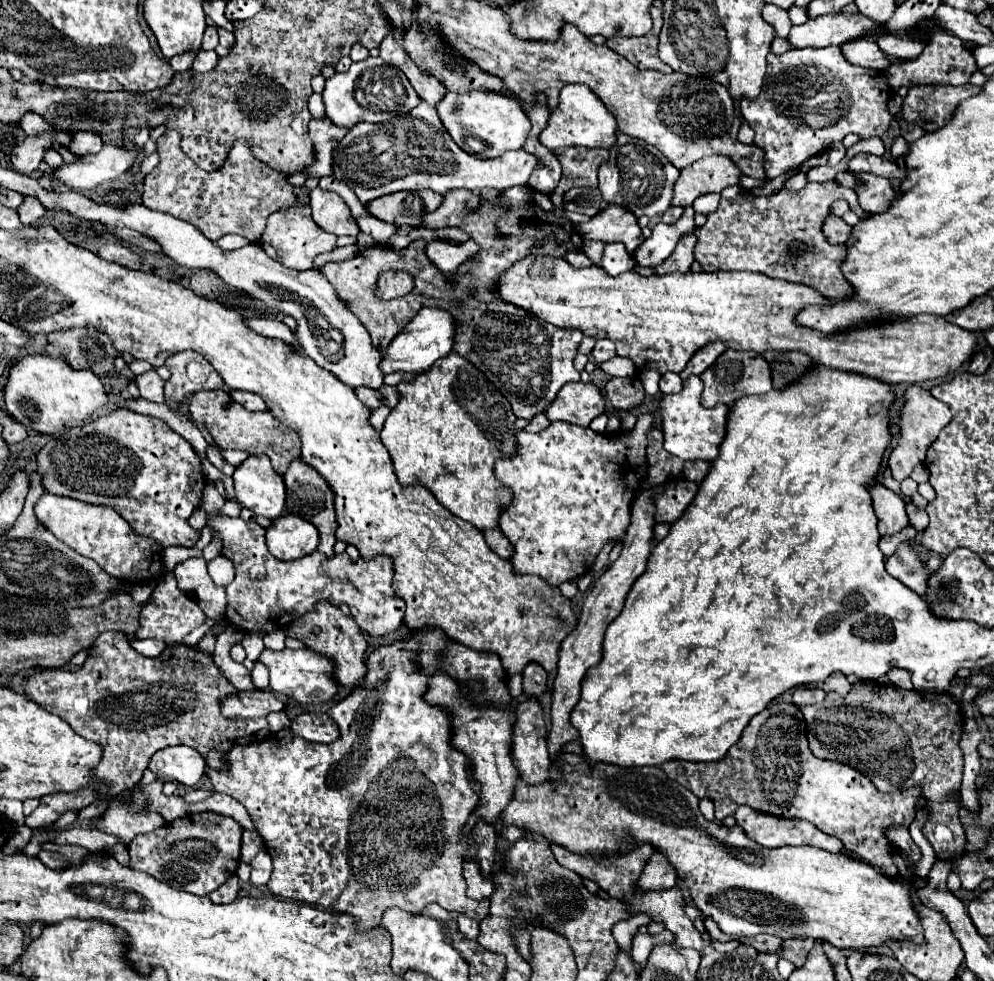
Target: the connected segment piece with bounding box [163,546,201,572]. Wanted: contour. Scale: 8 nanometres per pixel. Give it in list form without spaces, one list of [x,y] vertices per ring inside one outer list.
[[[173,546],[173,548],[165,548],[163,550],[163,564],[165,564],[165,570],[171,572],[179,562],[191,558],[191,556],[201,556],[201,550],[199,548],[179,548],[179,546]]]

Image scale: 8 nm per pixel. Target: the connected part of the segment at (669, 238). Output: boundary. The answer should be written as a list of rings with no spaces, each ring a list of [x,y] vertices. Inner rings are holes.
[[[689,206],[685,208],[683,216],[675,222],[675,224],[657,224],[653,228],[651,238],[647,238],[631,256],[635,258],[637,266],[649,266],[655,268],[659,266],[665,258],[669,258],[669,254],[675,250],[679,238],[683,234],[691,234],[695,230],[695,222],[693,222],[695,210]]]

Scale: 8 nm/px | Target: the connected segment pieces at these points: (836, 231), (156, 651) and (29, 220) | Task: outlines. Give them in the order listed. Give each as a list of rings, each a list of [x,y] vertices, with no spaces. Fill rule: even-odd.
[[[829,214],[825,224],[823,224],[823,234],[825,234],[829,244],[845,244],[845,240],[851,234],[851,226],[845,224],[843,218],[839,218],[835,214]]]
[[[133,638],[133,640],[129,640],[129,644],[131,644],[131,648],[135,648],[137,652],[141,652],[143,656],[149,656],[149,658],[159,656],[163,652],[163,648],[165,648],[163,642],[153,640],[153,638],[149,638],[149,640],[137,640],[137,638]]]
[[[25,196],[23,204],[17,208],[17,214],[19,214],[23,226],[31,226],[45,214],[45,208],[41,206],[41,202],[37,202],[37,198]]]

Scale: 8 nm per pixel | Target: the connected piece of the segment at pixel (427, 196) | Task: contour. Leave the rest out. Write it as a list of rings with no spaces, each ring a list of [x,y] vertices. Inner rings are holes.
[[[415,190],[377,198],[367,204],[367,210],[383,222],[393,222],[397,226],[421,226],[423,216],[437,210],[441,202],[443,194],[433,190]]]

